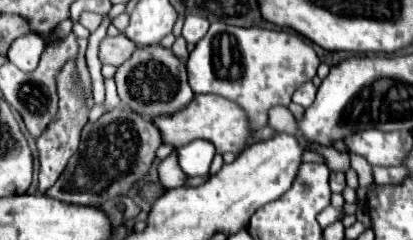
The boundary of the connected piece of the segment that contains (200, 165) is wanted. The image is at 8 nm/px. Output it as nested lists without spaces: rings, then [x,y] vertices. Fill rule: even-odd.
[[[193,140],[178,148],[178,161],[185,173],[190,177],[206,176],[209,174],[211,160],[215,156],[213,144],[205,140]]]

